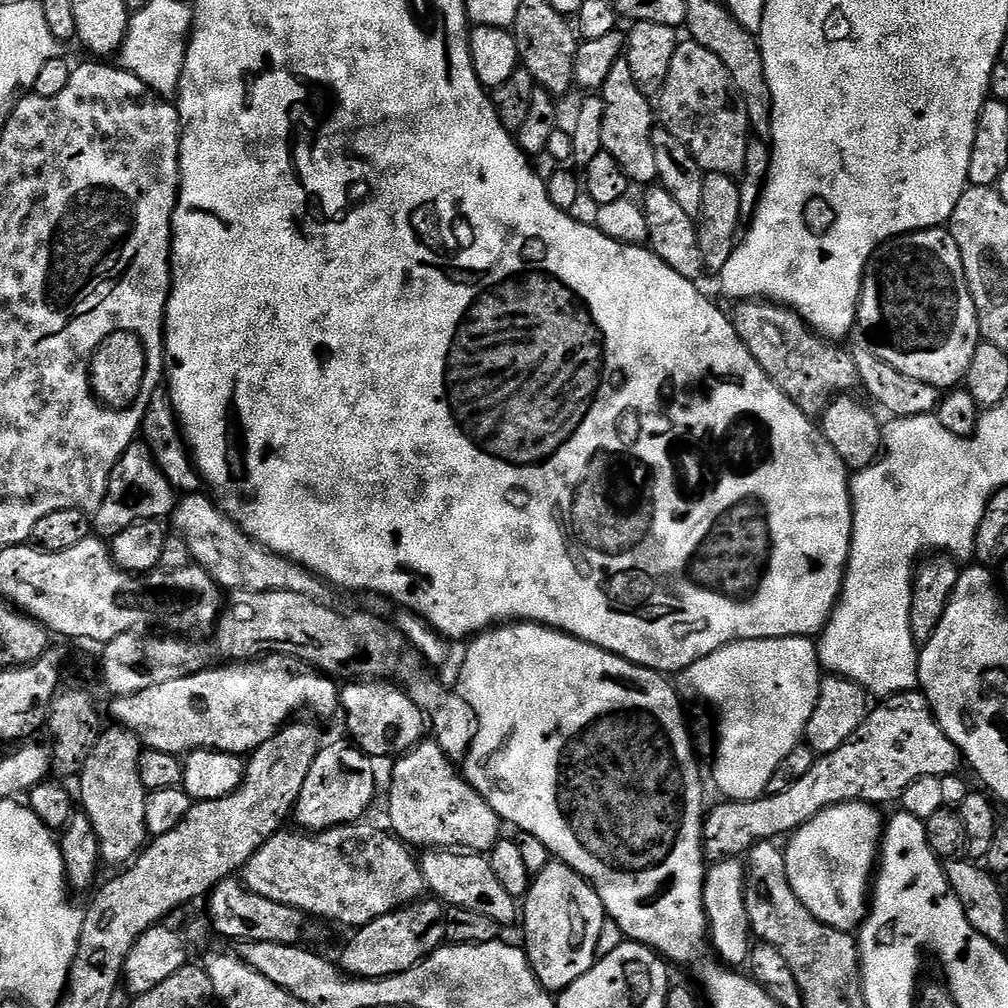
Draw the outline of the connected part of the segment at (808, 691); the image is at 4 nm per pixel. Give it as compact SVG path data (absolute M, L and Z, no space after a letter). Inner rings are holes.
M787 636L786 638L766 638L765 640L735 640L732 644L727 644L718 650L714 650L714 654L702 658L698 662L694 662L690 667L684 669L682 679L706 703L713 704L720 711L720 736L718 732L718 743L714 748L716 769L713 770L712 776L716 779L716 784L720 787L721 794L724 795L721 797L727 798L728 800L756 800L758 797L765 795L768 791L770 778L774 774L774 770L778 770L782 758L786 758L786 754L790 754L790 750L794 750L796 745L805 739L808 723L810 722L810 714L814 714L814 706L818 702L820 681L822 679L822 669L820 667L817 645L807 636Z

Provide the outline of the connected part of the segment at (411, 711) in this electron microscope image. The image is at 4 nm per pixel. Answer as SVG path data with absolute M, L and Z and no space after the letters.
M348 682L340 688L340 708L344 720L348 723L351 743L356 745L365 755L371 758L378 756L399 757L405 752L411 752L426 736L426 717L403 687L395 688L392 682Z

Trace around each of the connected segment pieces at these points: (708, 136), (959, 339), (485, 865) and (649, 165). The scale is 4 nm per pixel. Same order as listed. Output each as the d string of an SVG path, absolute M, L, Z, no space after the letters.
M690 38L681 39L674 50L670 75L658 97L658 124L694 154L694 162L698 162L705 173L726 174L733 178L743 173L750 139L743 99L722 58L710 54L706 46L698 46L698 42Z
M944 226L923 228L917 232L907 232L904 236L896 236L893 240L881 244L872 255L872 261L868 263L868 268L864 272L864 285L860 291L860 305L856 311L856 319L859 331L864 331L864 340L868 343L865 345L870 346L870 351L878 358L882 358L882 362L890 362L890 366L894 366L894 370L898 370L901 374L906 374L906 378L918 378L918 382L930 382L930 386L941 390L955 389L970 370L970 362L974 359L974 350L982 342L982 337L974 298L968 289L966 274L962 266L962 254L958 250L958 242L954 242L951 231Z
M432 850L425 856L428 857L420 860L420 869L427 891L435 899L454 908L474 910L474 914L486 914L486 918L501 926L515 920L517 923L517 897L506 894L506 889L498 883L487 855L469 854L463 850Z
M621 58L610 66L610 78L606 78L602 89L604 97L604 117L602 118L602 146L626 174L633 185L657 183L658 165L654 159L654 104L649 97L638 90L627 59Z

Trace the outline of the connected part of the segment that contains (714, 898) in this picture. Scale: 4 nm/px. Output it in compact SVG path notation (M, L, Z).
M725 858L713 863L704 873L704 913L708 919L710 948L728 966L747 965L748 953L753 946L754 937L748 927L744 901L745 879L745 865L736 858Z

